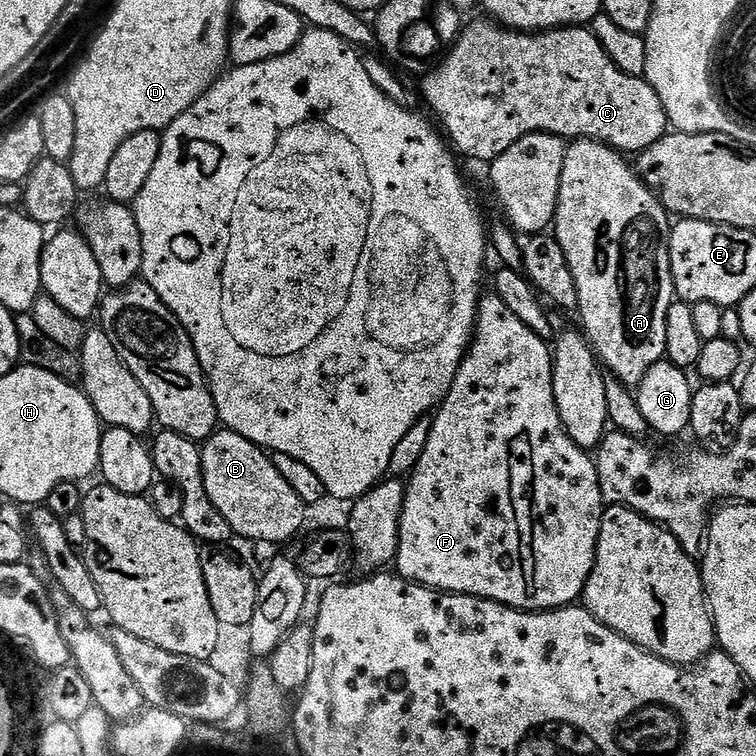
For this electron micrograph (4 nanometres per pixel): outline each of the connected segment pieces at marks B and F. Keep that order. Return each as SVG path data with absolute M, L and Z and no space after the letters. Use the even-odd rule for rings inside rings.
M217 430L203 441L200 454L206 493L237 537L261 540L264 544L284 544L291 536L299 534L306 505L275 469L265 449L237 432Z
M484 294L476 311L476 331L468 345L468 355L460 363L458 374L450 390L440 401L431 417L430 438L426 438L426 450L418 458L406 480L404 505L400 515L400 541L394 561L395 571L415 584L432 588L436 592L453 592L463 596L477 596L505 604L508 608L521 608L523 612L549 612L551 608L567 608L575 605L584 595L584 587L596 561L596 547L604 517L604 495L598 482L596 461L585 449L579 448L566 434L552 389L553 349L549 341L530 330L506 306L500 296Z

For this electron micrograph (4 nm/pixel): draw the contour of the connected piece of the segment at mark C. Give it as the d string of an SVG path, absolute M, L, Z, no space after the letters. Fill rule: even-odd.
M491 18L483 19L474 21L469 28L467 25L456 37L456 43L447 49L443 59L423 77L423 103L425 100L432 107L433 114L440 119L439 127L461 157L494 161L514 142L535 132L581 140L601 140L621 154L639 154L654 146L654 142L669 131L670 114L662 106L662 98L654 94L647 80L622 74L622 70L610 62L598 38L594 38L591 27L517 32Z

